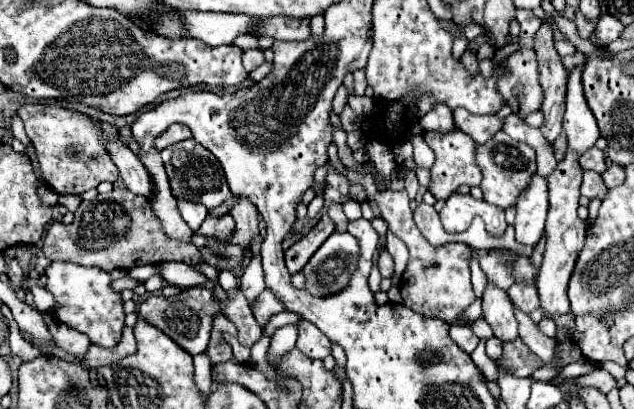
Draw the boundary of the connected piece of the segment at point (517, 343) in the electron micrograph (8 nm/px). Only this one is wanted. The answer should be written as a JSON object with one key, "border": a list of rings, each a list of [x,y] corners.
{"border":[[[517,337],[515,341],[503,343],[503,353],[501,353],[501,359],[497,361],[499,371],[513,373],[515,377],[531,377],[531,373],[537,367],[541,367],[541,361],[533,357],[531,349],[527,349],[521,337]]]}

